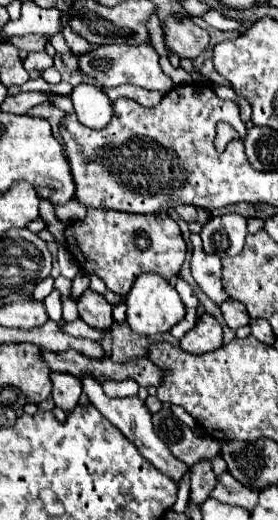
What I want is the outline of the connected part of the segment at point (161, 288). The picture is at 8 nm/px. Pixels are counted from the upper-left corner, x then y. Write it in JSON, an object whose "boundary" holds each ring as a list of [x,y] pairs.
{"boundary":[[[143,273],[139,275],[139,279],[135,279],[131,291],[125,297],[125,305],[127,305],[127,325],[139,335],[155,335],[143,331],[169,331],[185,317],[185,305],[177,295],[175,287],[155,273]]]}

